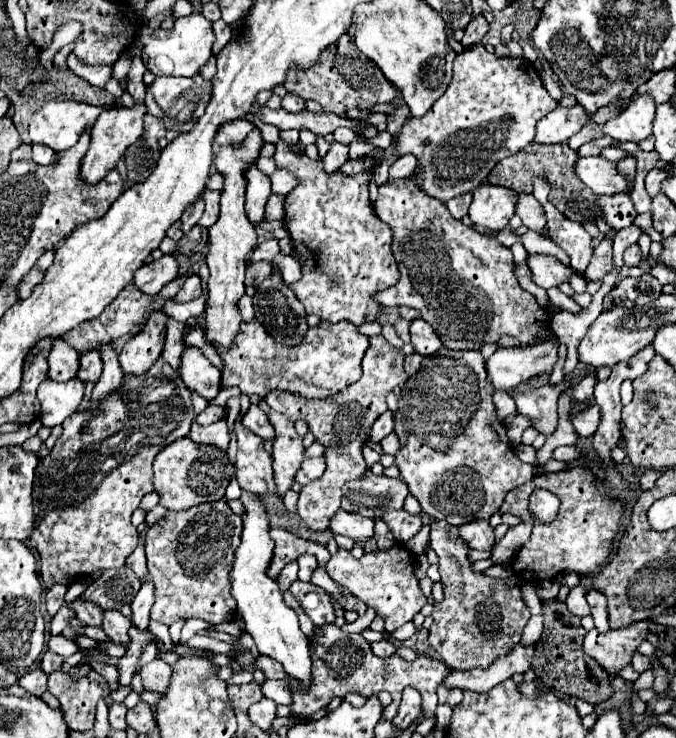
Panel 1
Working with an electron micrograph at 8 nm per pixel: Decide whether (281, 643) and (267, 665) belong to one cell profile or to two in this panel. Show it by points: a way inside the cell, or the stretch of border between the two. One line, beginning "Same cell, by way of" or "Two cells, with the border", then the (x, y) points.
Two cells, with the border (260, 654), (269, 655), (272, 659), (279, 661), (288, 672), (288, 675), (299, 679), (307, 686), (309, 680), (311, 680), (312, 668), (309, 642)

